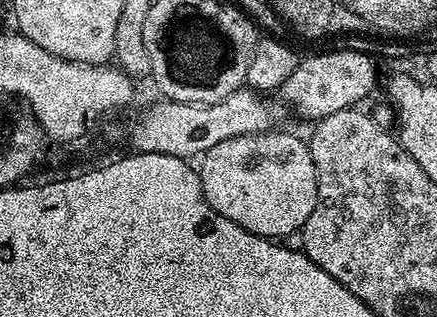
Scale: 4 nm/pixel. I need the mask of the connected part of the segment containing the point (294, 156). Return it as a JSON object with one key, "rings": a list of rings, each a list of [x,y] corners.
{"rings":[[[282,130],[220,141],[200,159],[204,197],[214,212],[236,221],[248,233],[275,241],[281,235],[297,236],[318,204],[318,174],[309,142]]]}

